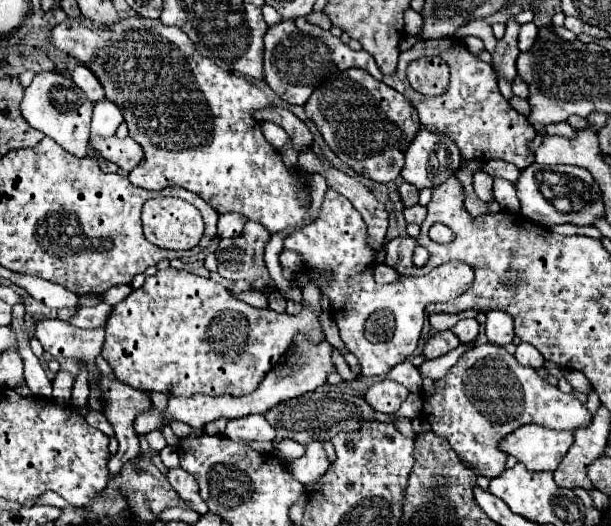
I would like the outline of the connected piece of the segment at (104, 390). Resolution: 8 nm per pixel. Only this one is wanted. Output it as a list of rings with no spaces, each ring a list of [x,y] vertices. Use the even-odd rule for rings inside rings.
[[[100,373],[100,379],[96,379],[96,387],[100,389],[103,398],[104,415],[114,427],[114,435],[120,443],[118,453],[114,453],[114,461],[108,461],[110,475],[114,475],[126,461],[130,461],[140,453],[132,421],[140,411],[148,407],[148,395],[124,385],[114,375],[104,375],[104,373]]]

